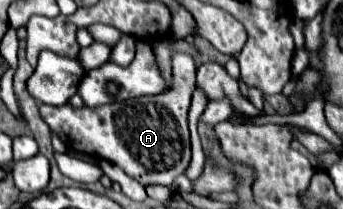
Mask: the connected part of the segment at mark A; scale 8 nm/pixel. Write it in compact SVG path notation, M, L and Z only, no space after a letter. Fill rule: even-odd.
M173 52L171 54L173 64L173 86L169 92L157 94L157 96L141 96L137 100L125 100L125 102L113 102L99 108L73 108L71 104L65 104L61 108L53 106L39 106L41 118L47 122L47 126L65 142L65 146L73 152L87 152L95 158L105 158L119 168L123 168L125 174L135 178L139 184L167 184L173 182L179 174L183 174L191 162L191 144L189 144L189 128L187 128L187 112L191 104L191 94L195 90L195 64L189 54Z

